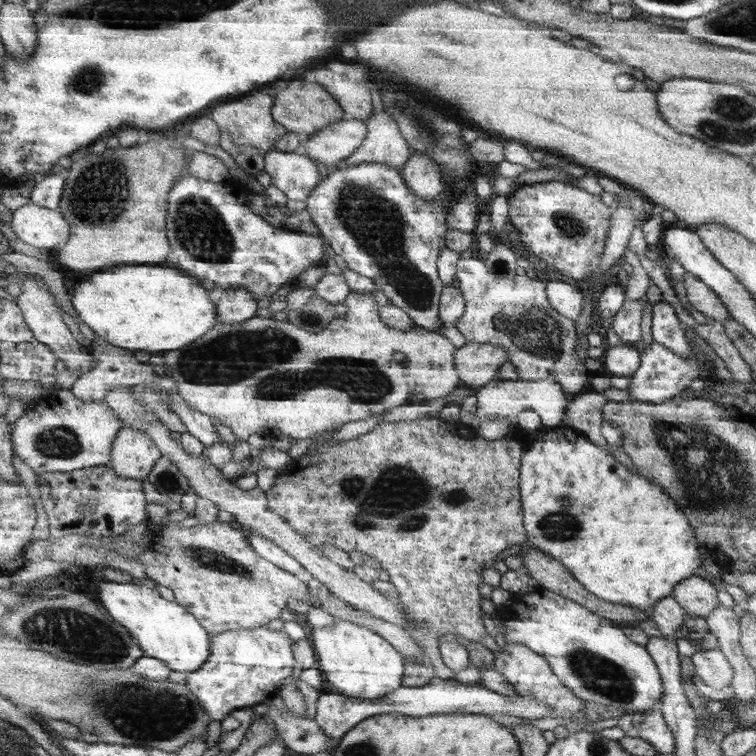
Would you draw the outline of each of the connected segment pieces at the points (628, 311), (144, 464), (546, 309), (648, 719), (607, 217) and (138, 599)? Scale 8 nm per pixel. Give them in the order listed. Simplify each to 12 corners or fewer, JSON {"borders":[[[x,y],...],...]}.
{"borders":[[[647,298],[629,300],[611,326],[625,344],[643,336]],[[124,425],[111,466],[143,481],[162,455],[152,436]],[[462,256],[467,342],[504,348],[517,380],[592,390],[576,322],[545,281]],[[659,708],[626,713],[625,735],[651,742],[658,754],[676,750],[675,735]],[[563,181],[516,186],[522,250],[565,276],[600,268],[613,205]],[[100,580],[99,601],[147,656],[199,670],[211,636],[151,586]]]}

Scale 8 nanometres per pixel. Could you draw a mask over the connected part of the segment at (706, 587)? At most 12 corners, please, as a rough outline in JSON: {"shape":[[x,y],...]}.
{"shape":[[697,575],[673,597],[690,615],[705,618],[720,604],[715,584]]}

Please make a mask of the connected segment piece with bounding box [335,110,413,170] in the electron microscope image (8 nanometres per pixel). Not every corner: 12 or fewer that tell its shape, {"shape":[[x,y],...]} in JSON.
{"shape":[[387,112],[367,120],[360,148],[335,168],[387,164],[402,168],[413,156]]}

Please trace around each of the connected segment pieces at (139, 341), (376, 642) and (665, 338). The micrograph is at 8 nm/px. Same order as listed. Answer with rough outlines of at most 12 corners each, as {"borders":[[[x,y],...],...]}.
{"borders":[[[117,266],[70,299],[113,346],[183,348],[257,317],[250,290],[216,294],[183,270]],[[353,621],[312,630],[337,693],[381,700],[406,658]],[[652,305],[652,338],[677,354],[699,357],[675,308]]]}

